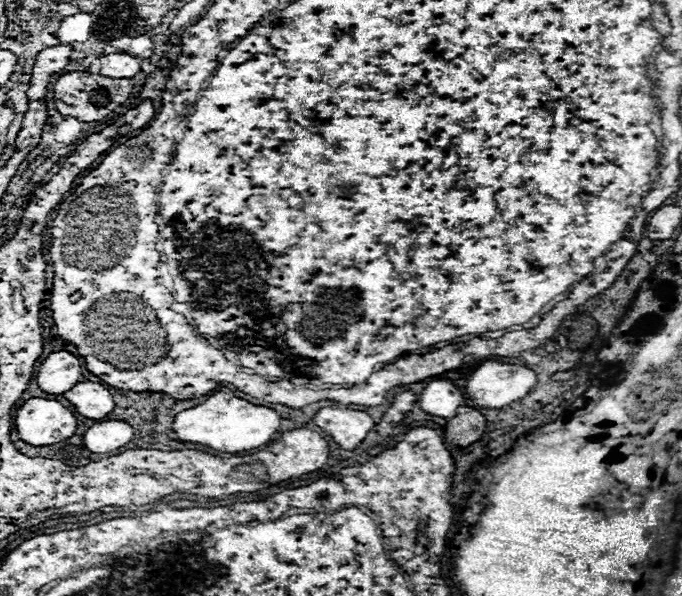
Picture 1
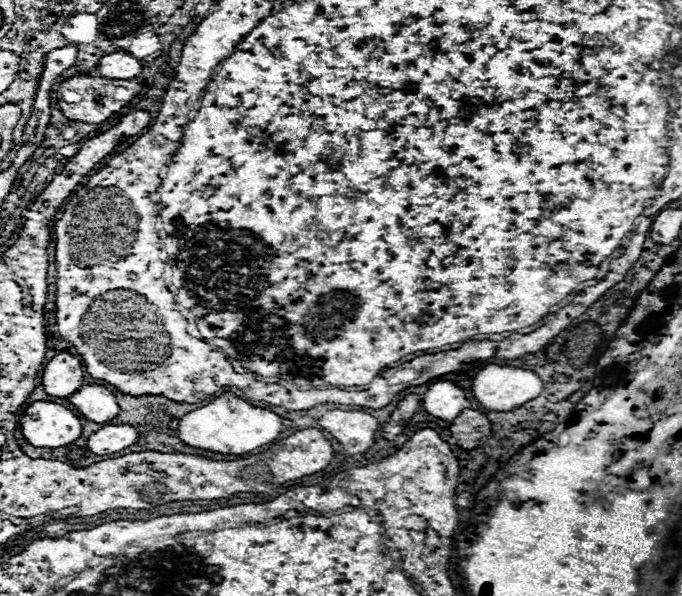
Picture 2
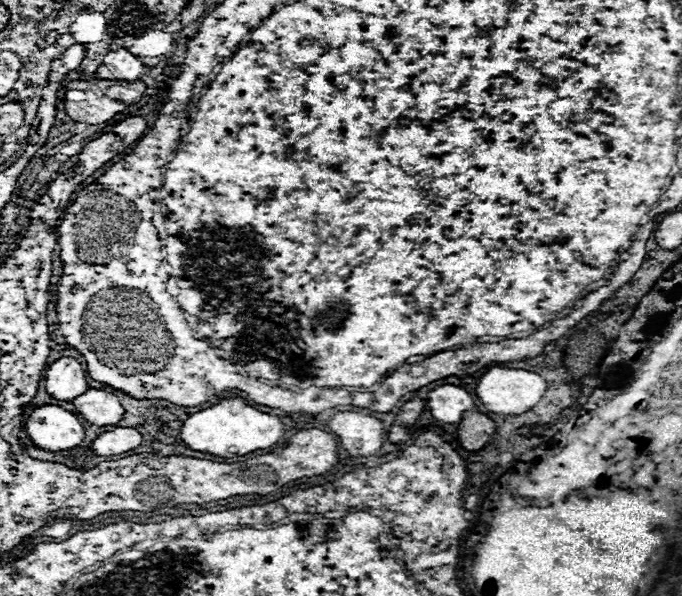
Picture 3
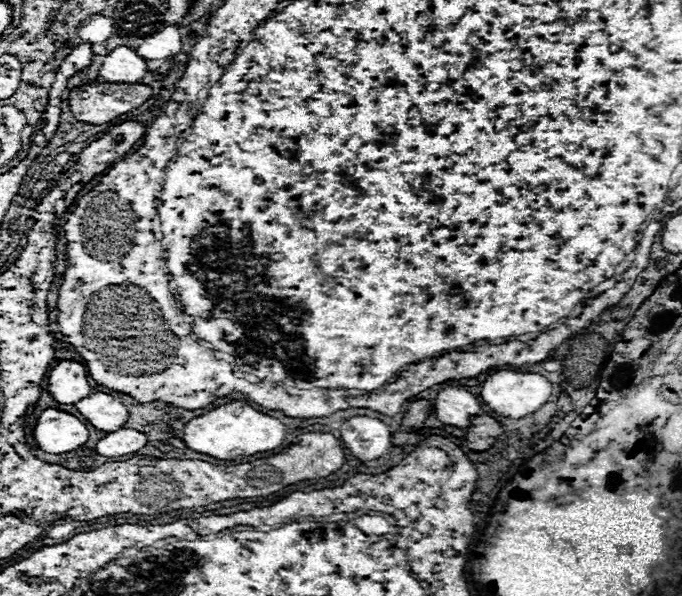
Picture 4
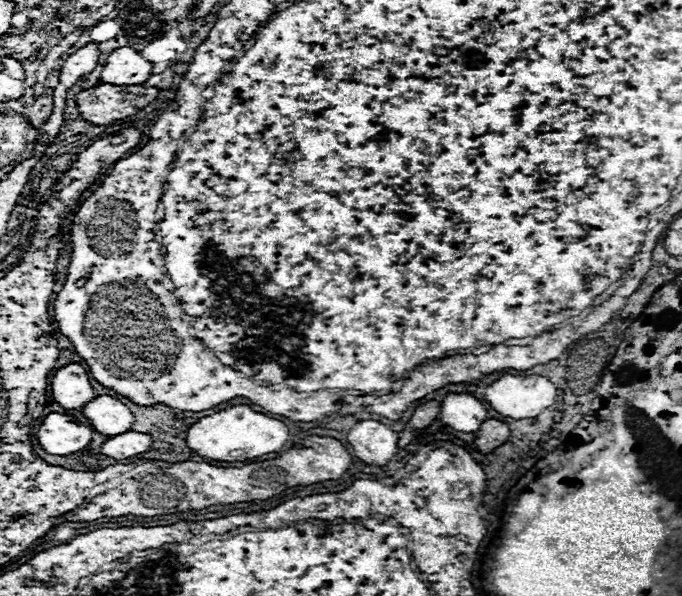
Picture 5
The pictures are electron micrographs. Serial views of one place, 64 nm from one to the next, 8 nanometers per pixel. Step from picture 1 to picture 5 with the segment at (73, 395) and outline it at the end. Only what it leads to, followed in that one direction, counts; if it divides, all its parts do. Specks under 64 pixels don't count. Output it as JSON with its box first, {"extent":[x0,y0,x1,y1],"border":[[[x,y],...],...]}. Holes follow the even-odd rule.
{"extent":[82,396,134,436],"border":[[[96,396],[82,408],[82,414],[90,420],[96,432],[104,436],[118,436],[132,430],[134,414],[124,402],[112,396]]]}

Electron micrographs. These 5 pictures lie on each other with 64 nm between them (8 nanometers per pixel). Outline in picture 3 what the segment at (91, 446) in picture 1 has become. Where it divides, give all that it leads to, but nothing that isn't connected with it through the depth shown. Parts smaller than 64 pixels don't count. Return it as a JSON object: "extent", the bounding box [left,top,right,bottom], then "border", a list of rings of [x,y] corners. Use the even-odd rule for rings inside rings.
{"extent":[92,426,142,456],"border":[[[116,426],[114,430],[108,430],[104,434],[100,434],[92,448],[98,456],[116,456],[116,454],[124,454],[130,452],[134,448],[138,448],[142,444],[142,434],[136,432],[134,428],[120,428]]]}

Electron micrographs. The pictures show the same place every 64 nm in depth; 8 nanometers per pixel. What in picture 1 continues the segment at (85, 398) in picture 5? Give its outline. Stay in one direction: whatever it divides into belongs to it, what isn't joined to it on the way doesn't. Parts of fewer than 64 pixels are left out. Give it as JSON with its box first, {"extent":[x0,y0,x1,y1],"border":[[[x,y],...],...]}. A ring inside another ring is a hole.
{"extent":[36,350,82,394],"border":[[[62,350],[62,352],[52,352],[38,368],[36,382],[40,390],[46,394],[64,394],[66,390],[74,388],[82,380],[82,366],[80,360]]]}

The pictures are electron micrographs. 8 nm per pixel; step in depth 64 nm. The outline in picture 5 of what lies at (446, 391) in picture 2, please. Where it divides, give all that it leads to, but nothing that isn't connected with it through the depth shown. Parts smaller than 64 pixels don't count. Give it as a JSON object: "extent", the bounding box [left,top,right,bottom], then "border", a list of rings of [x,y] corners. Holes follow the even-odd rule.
{"extent":[440,394,488,434],"border":[[[448,394],[442,400],[440,420],[458,432],[476,434],[480,424],[488,420],[488,412],[484,404],[470,394]]]}

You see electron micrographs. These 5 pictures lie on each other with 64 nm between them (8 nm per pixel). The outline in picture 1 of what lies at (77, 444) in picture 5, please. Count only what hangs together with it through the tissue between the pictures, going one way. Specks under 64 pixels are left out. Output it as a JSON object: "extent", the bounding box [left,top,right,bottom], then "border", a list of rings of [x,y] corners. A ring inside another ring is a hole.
{"extent":[14,398,78,446],"border":[[[30,398],[16,410],[14,426],[24,442],[52,446],[74,436],[78,420],[56,400]]]}

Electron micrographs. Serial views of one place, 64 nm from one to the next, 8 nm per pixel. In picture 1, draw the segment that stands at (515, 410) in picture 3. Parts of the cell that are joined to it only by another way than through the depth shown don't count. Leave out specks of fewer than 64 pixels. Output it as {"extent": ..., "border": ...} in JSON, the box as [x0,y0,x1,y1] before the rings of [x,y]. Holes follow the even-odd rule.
{"extent":[466,360,538,408],"border":[[[486,360],[468,378],[466,394],[482,408],[504,408],[526,398],[536,386],[538,378],[530,368]]]}

